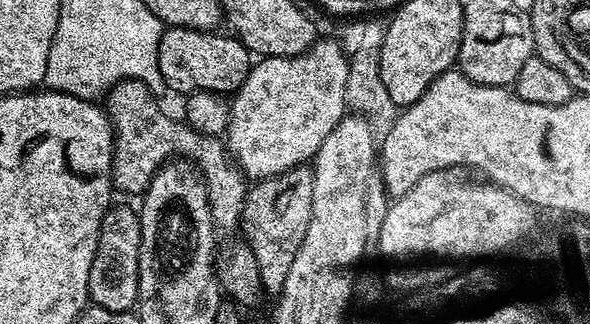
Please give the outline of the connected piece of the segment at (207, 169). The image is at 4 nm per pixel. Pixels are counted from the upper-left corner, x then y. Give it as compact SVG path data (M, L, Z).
M118 80L107 89L108 121L112 124L112 182L124 192L143 194L161 165L173 158L195 162L208 181L208 204L217 227L223 231L239 227L248 182L232 162L221 137L204 135L182 120L170 120L158 104L157 95L140 80Z

